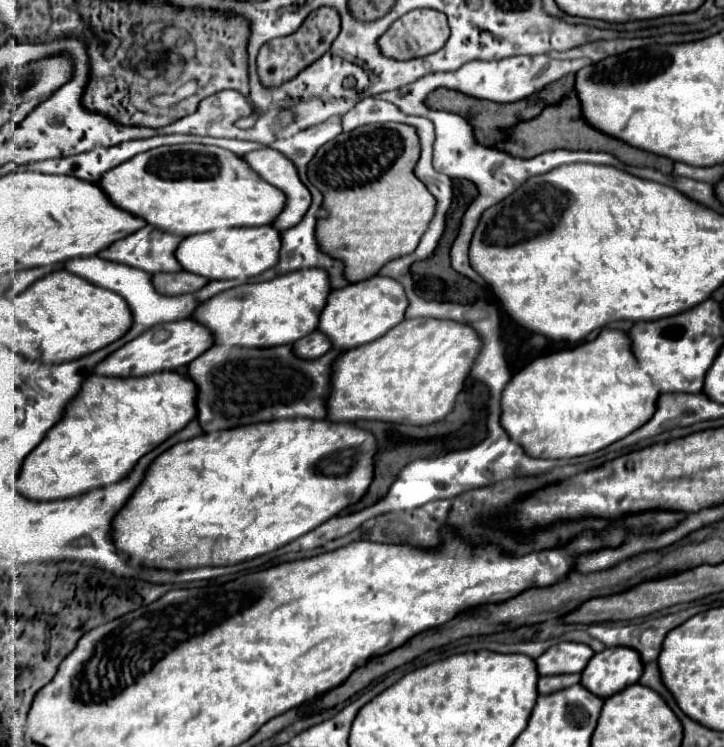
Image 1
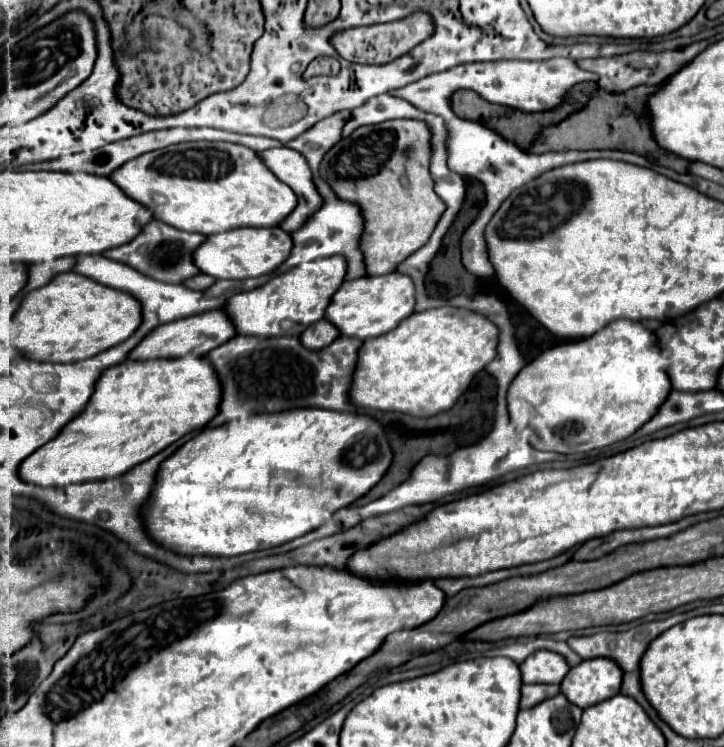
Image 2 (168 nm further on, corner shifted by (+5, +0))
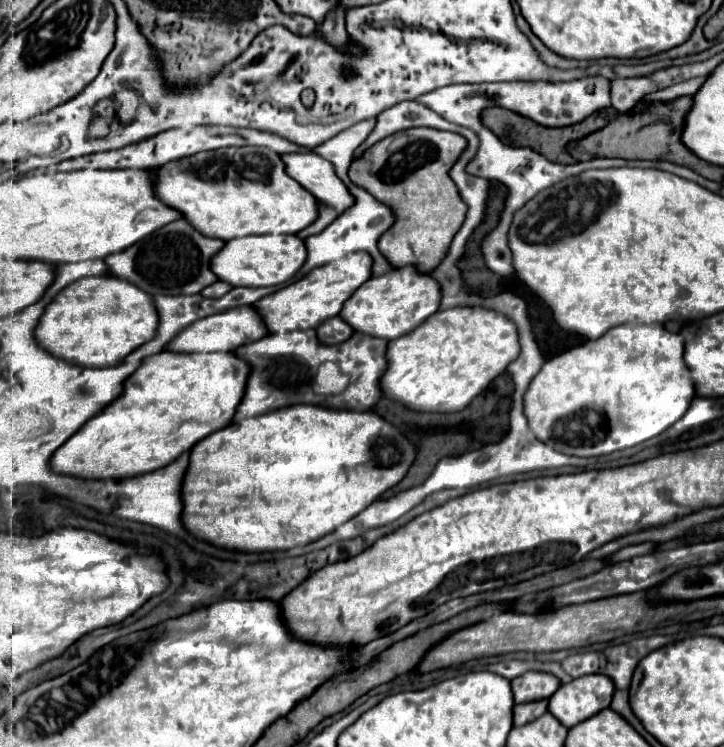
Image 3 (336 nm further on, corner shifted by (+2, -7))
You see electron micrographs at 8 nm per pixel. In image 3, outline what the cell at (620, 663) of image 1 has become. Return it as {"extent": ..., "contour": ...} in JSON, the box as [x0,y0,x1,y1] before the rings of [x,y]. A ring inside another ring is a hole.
{"extent":[548,674,616,728],"contour":[[[588,674],[580,676],[564,686],[560,686],[552,696],[548,710],[568,724],[568,728],[588,720],[590,716],[598,714],[600,710],[608,708],[616,686],[612,678],[604,674]]]}

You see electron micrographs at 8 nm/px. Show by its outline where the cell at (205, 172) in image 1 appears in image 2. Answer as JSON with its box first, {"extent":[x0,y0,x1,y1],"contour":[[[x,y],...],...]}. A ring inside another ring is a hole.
{"extent":[111,143,297,235],"contour":[[[177,143],[165,149],[145,153],[133,161],[127,161],[111,175],[111,179],[135,201],[153,209],[155,219],[173,225],[181,231],[213,235],[221,231],[231,231],[237,227],[277,227],[295,207],[297,195],[293,189],[279,181],[269,167],[261,161],[257,151],[237,145],[237,143]]]}

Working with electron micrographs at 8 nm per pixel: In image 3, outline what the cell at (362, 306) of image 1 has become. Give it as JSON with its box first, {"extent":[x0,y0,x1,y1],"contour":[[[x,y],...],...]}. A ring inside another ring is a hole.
{"extent":[340,268,440,340],"contour":[[[400,268],[390,270],[378,278],[370,278],[360,288],[356,288],[356,292],[344,302],[340,318],[346,320],[356,332],[392,340],[408,334],[430,314],[434,314],[438,310],[438,302],[440,286],[436,284],[436,280],[432,280],[432,276],[420,274],[414,268]]]}

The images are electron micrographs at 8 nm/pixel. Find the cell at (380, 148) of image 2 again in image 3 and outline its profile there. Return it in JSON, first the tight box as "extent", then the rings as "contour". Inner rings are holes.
{"extent":[348,128,466,272],"contour":[[[410,128],[410,130],[400,130],[396,134],[390,134],[376,142],[372,148],[368,148],[362,156],[354,158],[348,168],[350,180],[370,192],[376,200],[392,208],[394,212],[394,224],[378,238],[378,248],[382,256],[390,262],[392,268],[404,268],[404,266],[414,266],[418,272],[432,272],[440,260],[444,258],[452,236],[458,232],[466,218],[466,204],[462,202],[454,182],[448,176],[448,170],[456,162],[456,158],[462,154],[466,148],[466,140],[460,134],[454,132],[444,132],[436,128]]]}

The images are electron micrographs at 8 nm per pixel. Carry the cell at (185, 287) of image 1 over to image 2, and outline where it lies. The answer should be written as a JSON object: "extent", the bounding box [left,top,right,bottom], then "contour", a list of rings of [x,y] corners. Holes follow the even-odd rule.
{"extent":[185,275,215,291],"contour":[[[195,275],[195,277],[191,277],[189,281],[185,281],[185,285],[187,287],[191,287],[191,289],[195,289],[195,291],[201,291],[201,289],[209,289],[209,285],[213,285],[215,283],[215,277],[209,277],[209,275]]]}

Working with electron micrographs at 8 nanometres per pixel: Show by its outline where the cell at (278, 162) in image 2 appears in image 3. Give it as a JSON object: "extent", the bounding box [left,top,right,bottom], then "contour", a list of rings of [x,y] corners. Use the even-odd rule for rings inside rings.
{"extent":[280,152,354,240],"contour":[[[298,152],[298,154],[284,154],[284,156],[280,156],[282,158],[282,162],[284,162],[284,166],[286,166],[286,172],[288,172],[288,176],[290,178],[294,178],[300,186],[304,186],[314,198],[316,198],[316,202],[320,204],[320,208],[318,208],[318,218],[310,224],[310,226],[306,226],[304,230],[300,230],[296,236],[298,238],[302,238],[302,240],[306,240],[308,236],[312,236],[312,234],[318,234],[318,232],[322,232],[332,220],[336,220],[346,208],[350,208],[352,206],[352,202],[354,202],[354,198],[350,196],[350,192],[346,190],[346,186],[342,184],[342,180],[334,174],[334,168],[332,168],[332,164],[328,164],[328,160],[324,160],[324,158],[320,158],[318,154],[314,154],[314,152]]]}

